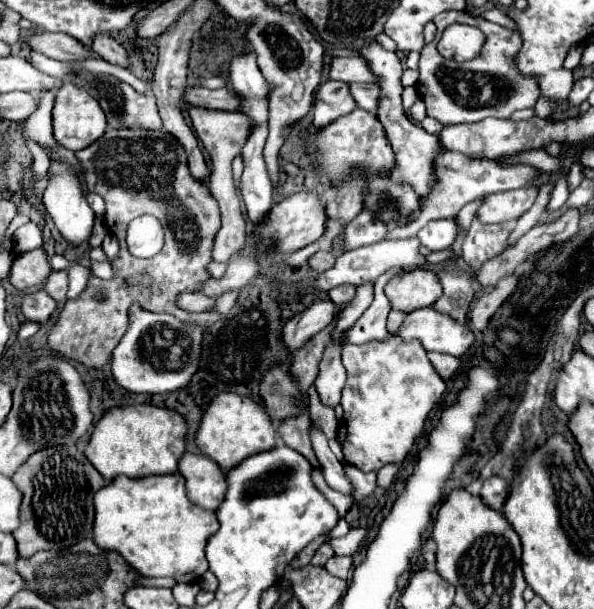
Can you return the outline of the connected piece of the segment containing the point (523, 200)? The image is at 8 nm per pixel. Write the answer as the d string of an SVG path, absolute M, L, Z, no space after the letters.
M537 187L487 195L477 211L481 223L509 223L519 219L537 199Z

